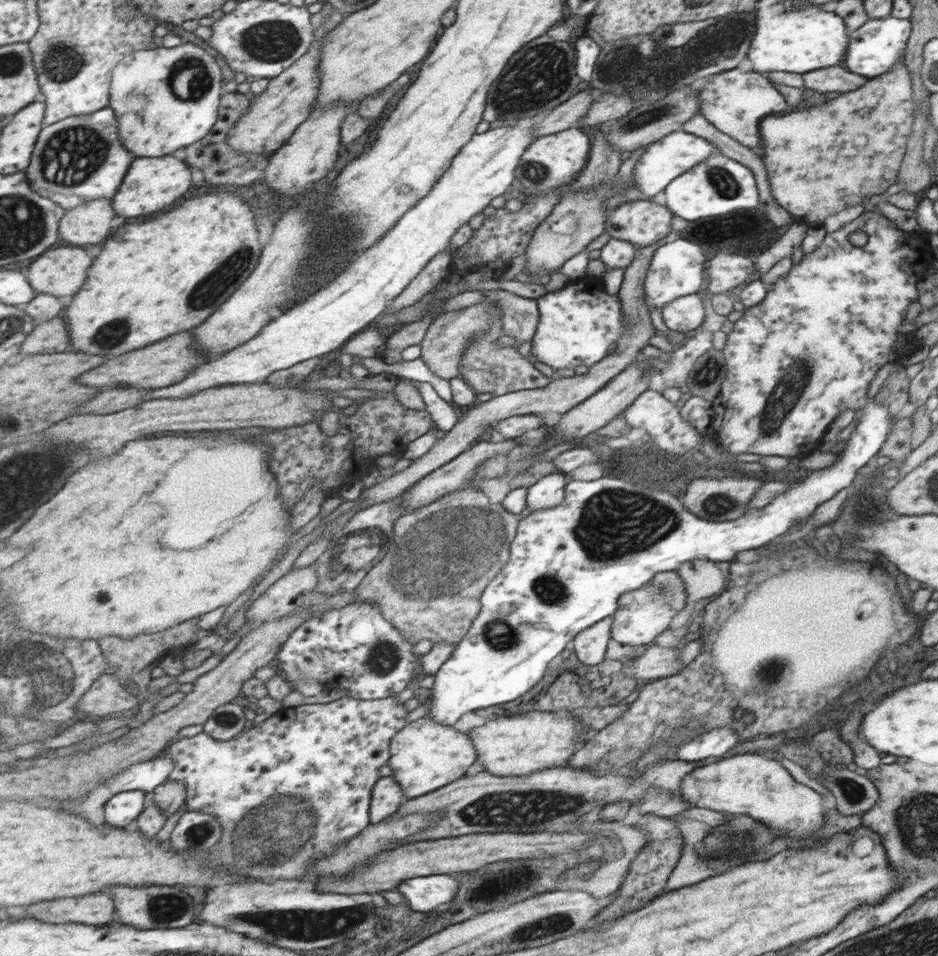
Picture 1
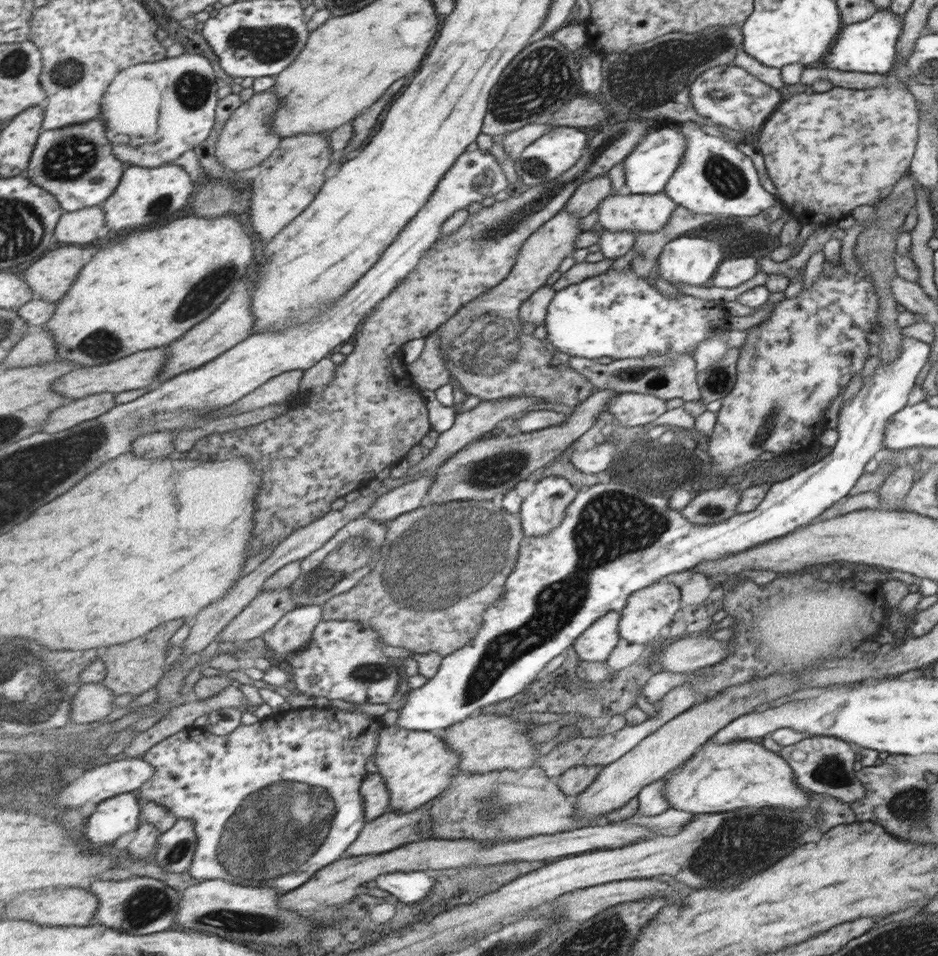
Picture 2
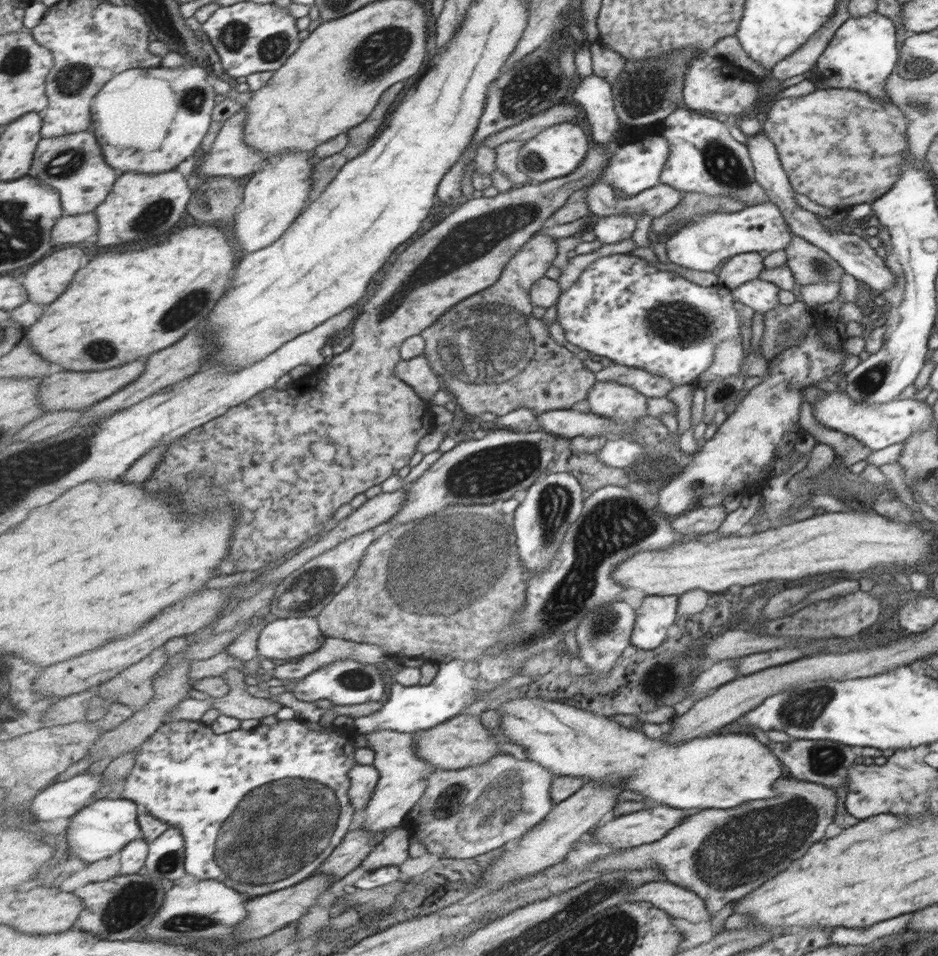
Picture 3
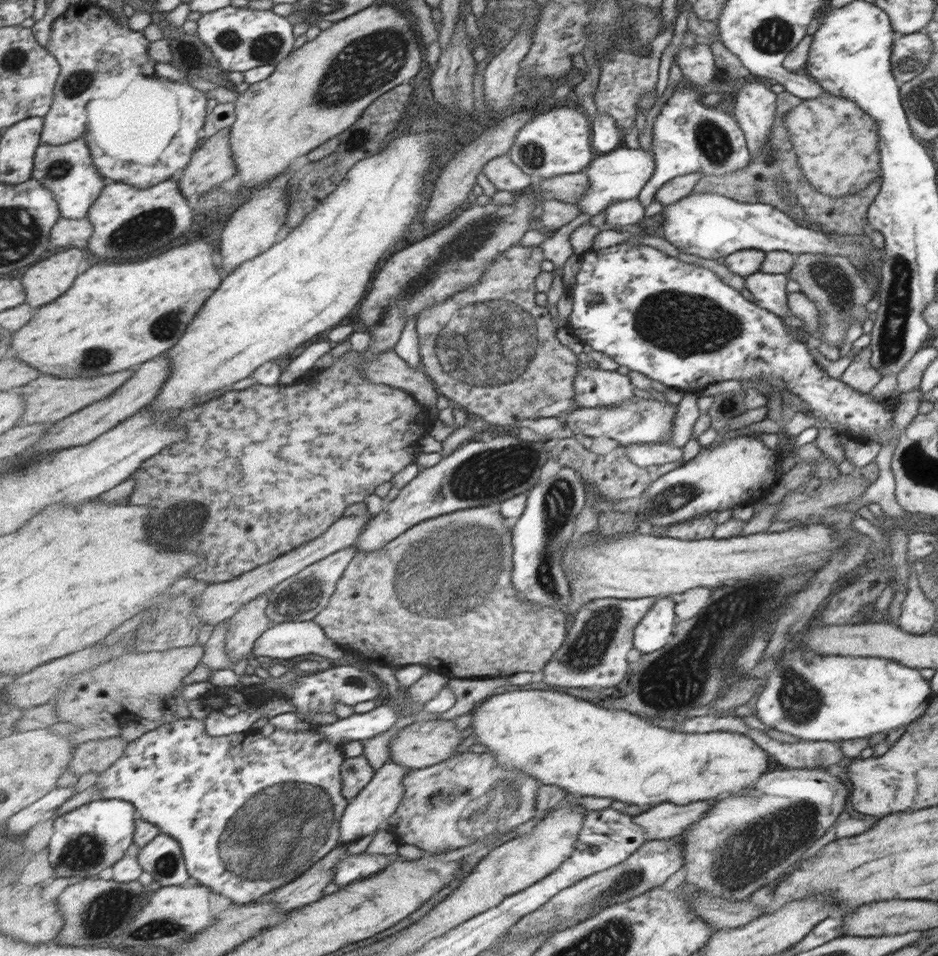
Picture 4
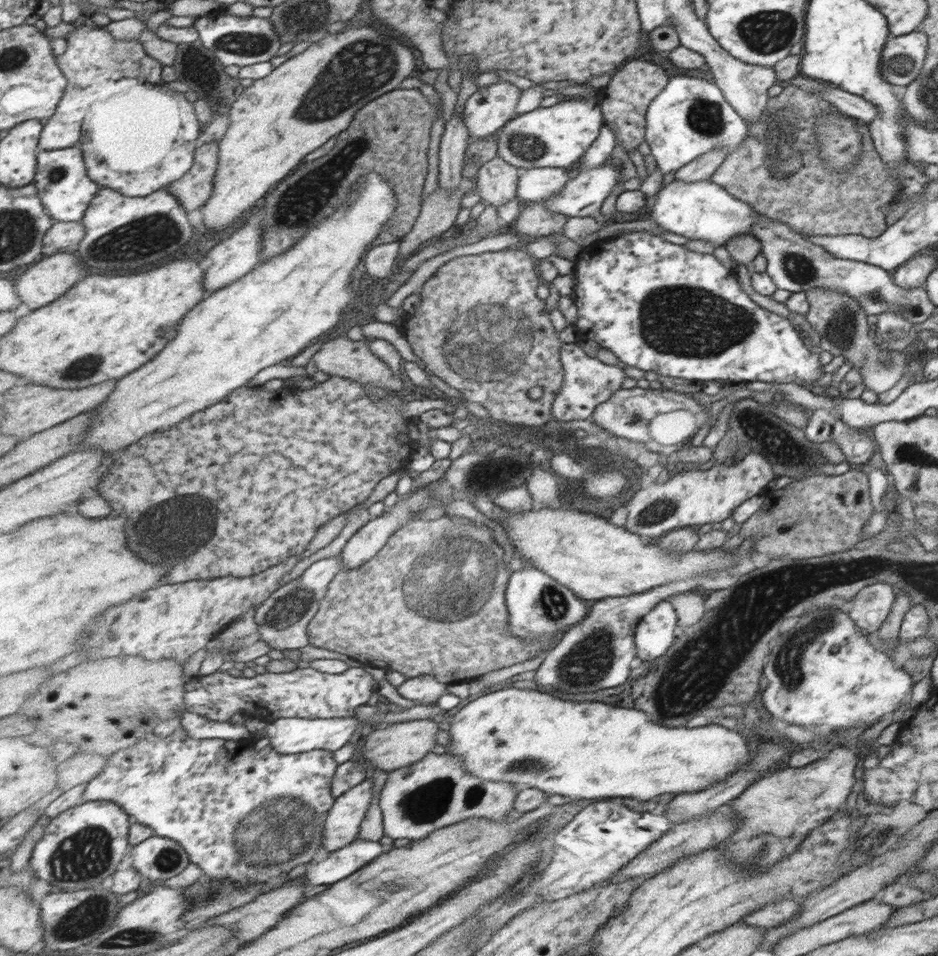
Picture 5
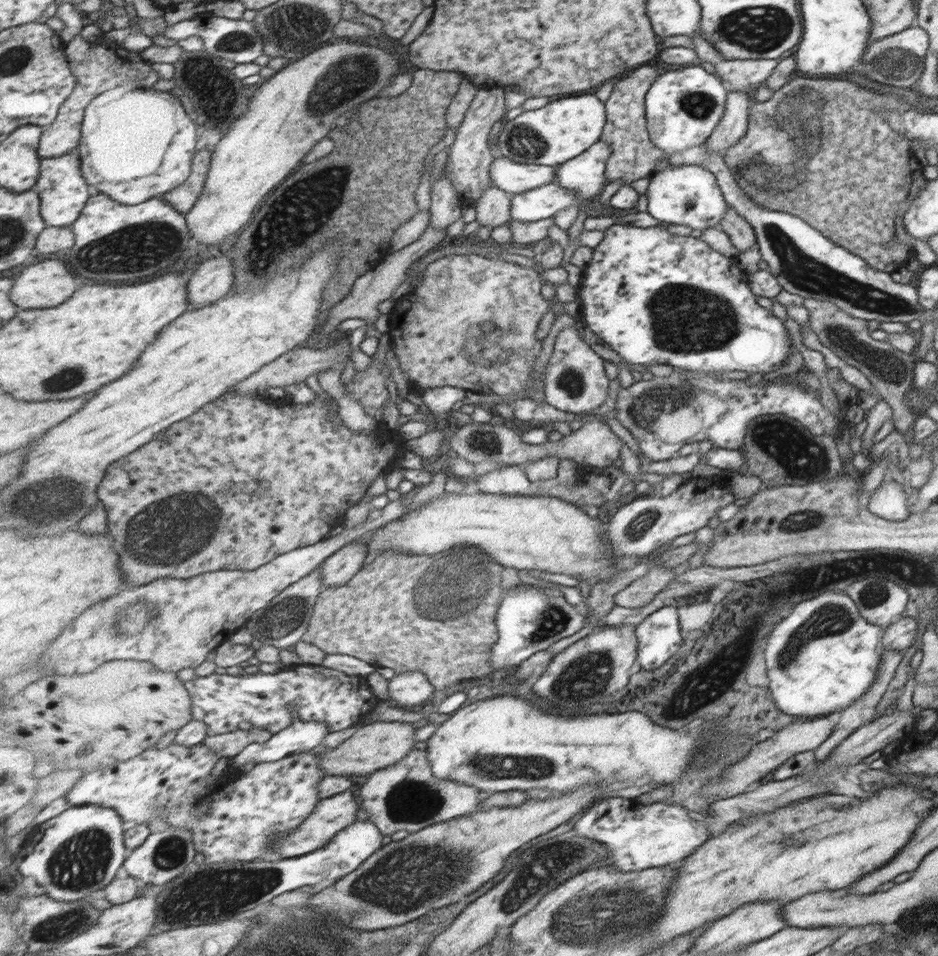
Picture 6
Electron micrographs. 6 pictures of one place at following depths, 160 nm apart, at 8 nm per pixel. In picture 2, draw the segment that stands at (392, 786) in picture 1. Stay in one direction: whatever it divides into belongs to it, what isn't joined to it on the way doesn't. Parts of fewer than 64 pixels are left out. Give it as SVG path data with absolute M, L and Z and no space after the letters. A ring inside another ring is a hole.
M379 772L368 773L362 784L362 795L366 804L366 820L371 822L388 812L392 794L386 778Z

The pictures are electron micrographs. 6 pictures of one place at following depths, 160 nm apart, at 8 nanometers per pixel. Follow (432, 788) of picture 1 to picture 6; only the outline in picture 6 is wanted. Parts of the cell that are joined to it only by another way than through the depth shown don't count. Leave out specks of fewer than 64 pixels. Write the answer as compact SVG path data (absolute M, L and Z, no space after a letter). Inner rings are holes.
M357 787L327 799L323 798L316 811L299 828L292 830L289 836L274 836L275 852L285 859L295 858L328 846L330 840L338 836L338 832L349 828L357 822L357 812L359 812L360 804Z

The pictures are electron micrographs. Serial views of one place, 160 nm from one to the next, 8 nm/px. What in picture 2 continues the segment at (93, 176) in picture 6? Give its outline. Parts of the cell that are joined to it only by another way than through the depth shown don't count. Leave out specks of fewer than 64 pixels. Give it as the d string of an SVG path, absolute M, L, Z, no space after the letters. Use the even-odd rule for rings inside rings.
M186 52L181 56L167 56L160 61L147 61L123 70L121 76L117 75L116 80L113 80L113 85L111 85L111 88L108 88L107 94L105 94L105 112L103 112L103 118L109 124L109 140L113 140L113 146L117 148L117 156L121 156L121 160L131 162L131 164L141 164L141 166L147 166L147 168L157 168L157 166L163 166L163 164L173 162L175 158L183 156L187 150L194 150L198 144L204 143L216 126L216 108L220 101L219 96L217 96L217 90L220 87L219 84L221 83L217 79L217 76L215 76L213 64L209 62L209 58L205 58L201 53Z

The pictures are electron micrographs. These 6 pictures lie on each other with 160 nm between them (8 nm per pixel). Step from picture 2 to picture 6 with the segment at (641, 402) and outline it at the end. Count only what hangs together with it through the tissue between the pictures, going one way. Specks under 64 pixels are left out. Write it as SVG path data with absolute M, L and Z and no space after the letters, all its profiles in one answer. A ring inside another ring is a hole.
M575 326L566 328L556 338L553 356L546 368L545 384L546 402L574 414L592 413L613 395L609 390L611 380L605 374L603 358L581 339Z

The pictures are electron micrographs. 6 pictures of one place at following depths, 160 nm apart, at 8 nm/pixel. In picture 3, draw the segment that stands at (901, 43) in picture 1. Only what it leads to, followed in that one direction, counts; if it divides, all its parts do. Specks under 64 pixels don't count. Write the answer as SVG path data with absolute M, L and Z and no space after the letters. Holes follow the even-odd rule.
M875 11L861 17L850 17L835 30L827 46L815 61L826 89L847 88L867 94L876 101L890 101L885 93L886 80L897 62L893 24Z

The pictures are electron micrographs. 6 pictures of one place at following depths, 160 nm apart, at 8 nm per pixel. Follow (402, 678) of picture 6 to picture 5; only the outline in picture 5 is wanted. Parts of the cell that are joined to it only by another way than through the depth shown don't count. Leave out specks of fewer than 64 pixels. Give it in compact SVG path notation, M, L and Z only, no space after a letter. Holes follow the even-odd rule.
M429 673L408 678L397 691L403 698L407 700L415 700L415 702L432 702L435 705L437 700L440 699L447 690L444 682L439 682L435 675Z

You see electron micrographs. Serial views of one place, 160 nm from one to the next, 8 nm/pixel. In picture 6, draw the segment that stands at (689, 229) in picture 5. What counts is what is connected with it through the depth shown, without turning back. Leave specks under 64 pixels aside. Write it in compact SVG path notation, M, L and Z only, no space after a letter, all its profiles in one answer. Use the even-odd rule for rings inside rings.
M695 164L667 165L663 171L654 172L649 176L646 195L647 214L663 225L681 225L699 231L718 228L728 210L716 177L708 169Z

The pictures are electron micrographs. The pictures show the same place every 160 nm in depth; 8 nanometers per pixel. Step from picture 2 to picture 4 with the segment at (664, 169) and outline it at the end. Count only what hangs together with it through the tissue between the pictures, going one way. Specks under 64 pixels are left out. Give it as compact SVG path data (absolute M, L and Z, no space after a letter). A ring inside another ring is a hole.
M619 147L611 152L601 154L594 159L586 171L590 174L590 189L578 202L583 213L590 216L599 214L617 201L636 198L638 192L645 186L655 168L652 151L645 151L640 147L630 149Z

